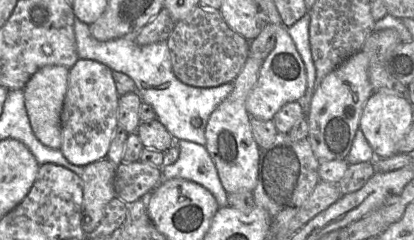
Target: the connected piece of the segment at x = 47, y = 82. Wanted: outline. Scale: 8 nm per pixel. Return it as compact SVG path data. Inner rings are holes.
M46 65L37 70L24 87L24 100L29 122L36 138L46 147L60 149L61 112L67 91L69 68L60 65Z

